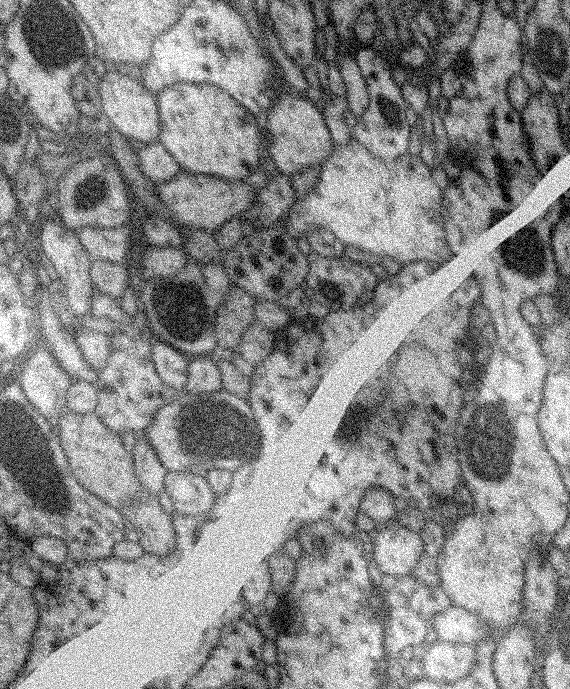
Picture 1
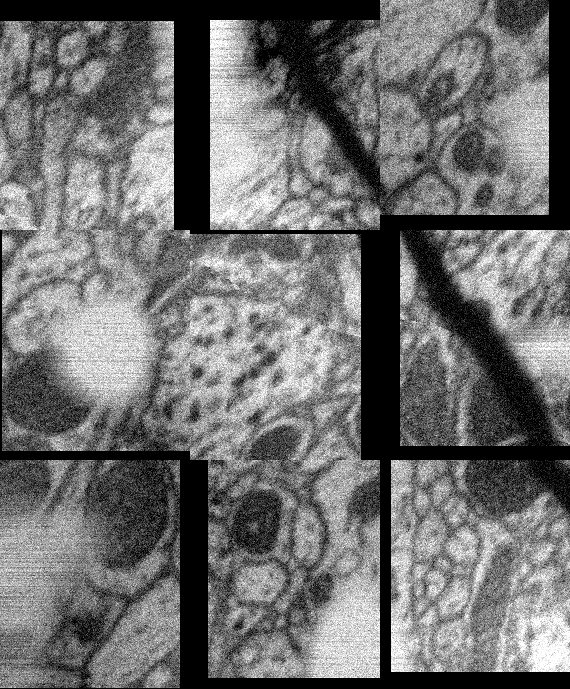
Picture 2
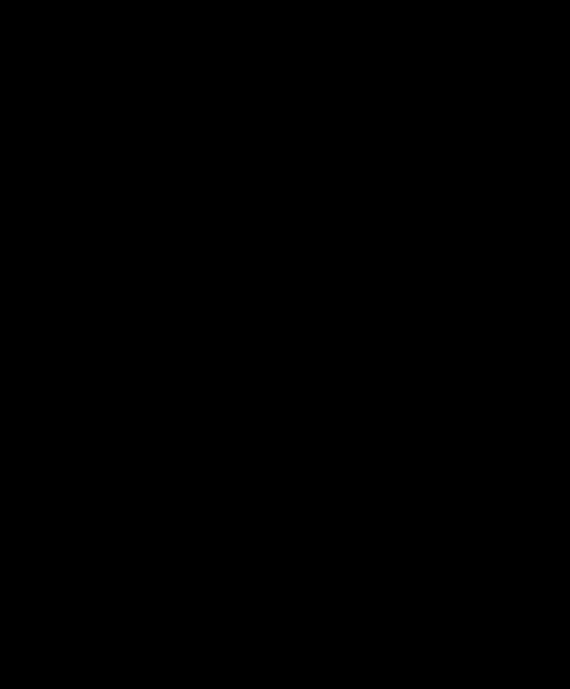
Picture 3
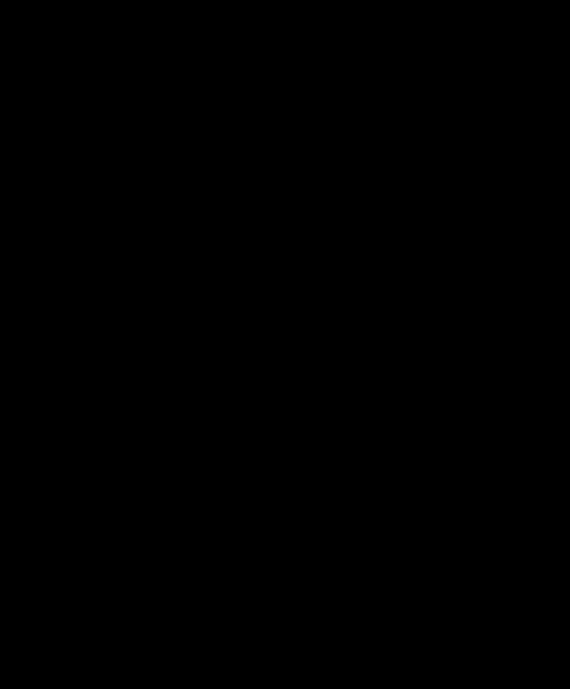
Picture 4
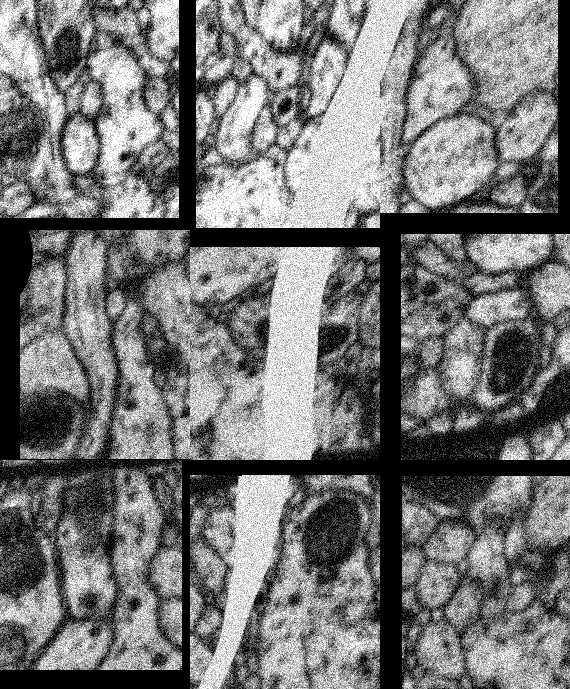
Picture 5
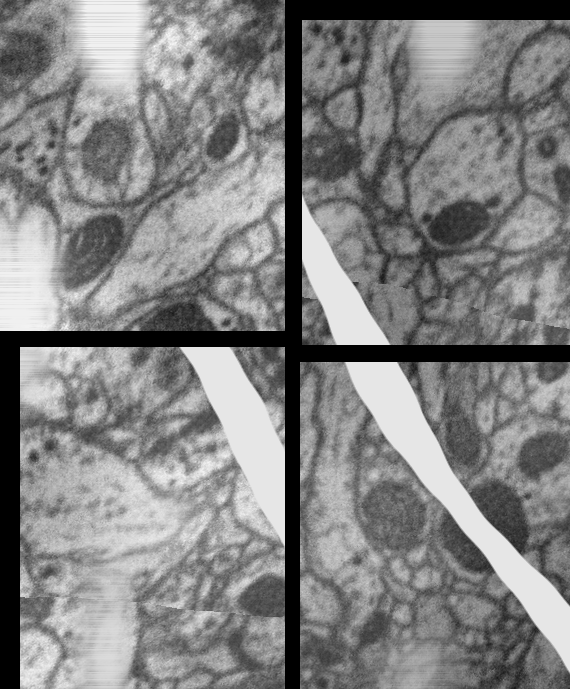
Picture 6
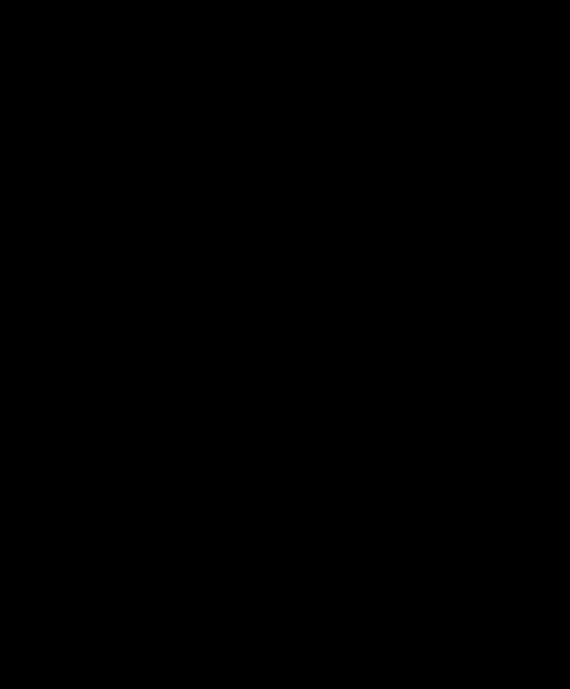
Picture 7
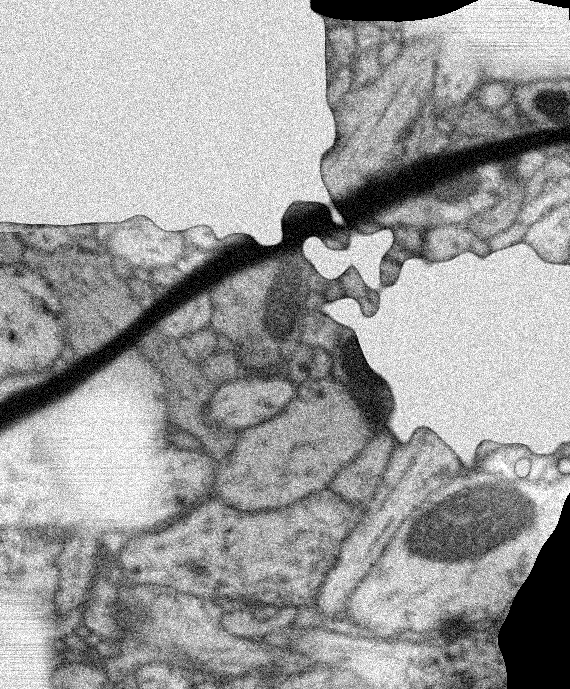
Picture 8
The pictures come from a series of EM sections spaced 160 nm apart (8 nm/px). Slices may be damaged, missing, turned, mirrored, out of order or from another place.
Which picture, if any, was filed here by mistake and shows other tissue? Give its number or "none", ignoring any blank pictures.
8

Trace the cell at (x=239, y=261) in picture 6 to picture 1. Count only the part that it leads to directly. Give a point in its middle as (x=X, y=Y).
(x=453, y=625)

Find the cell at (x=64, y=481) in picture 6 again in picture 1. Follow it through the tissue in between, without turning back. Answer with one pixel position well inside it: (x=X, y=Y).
(x=390, y=210)

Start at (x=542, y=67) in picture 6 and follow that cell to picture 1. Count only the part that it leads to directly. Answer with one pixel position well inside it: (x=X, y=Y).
(x=133, y=112)

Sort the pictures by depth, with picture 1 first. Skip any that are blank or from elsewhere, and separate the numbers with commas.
1, 5, 2, 6

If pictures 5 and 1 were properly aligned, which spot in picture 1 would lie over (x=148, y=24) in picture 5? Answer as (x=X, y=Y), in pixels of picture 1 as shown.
(x=465, y=15)

